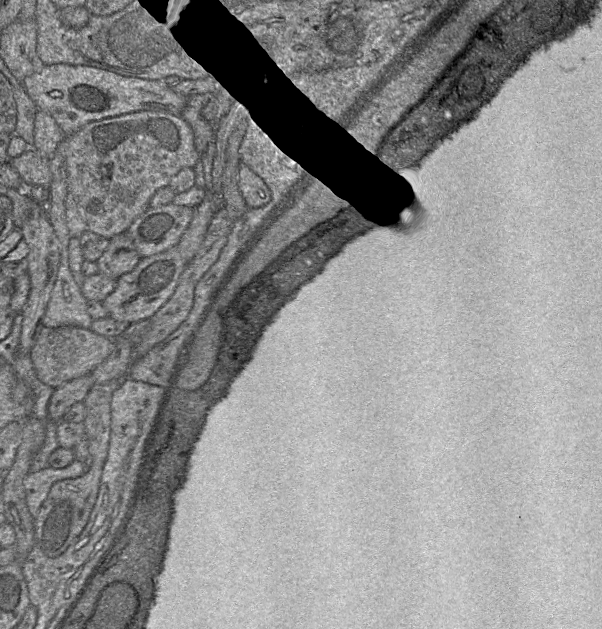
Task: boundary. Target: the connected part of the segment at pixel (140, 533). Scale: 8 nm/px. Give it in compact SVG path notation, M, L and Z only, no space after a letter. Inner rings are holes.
M220 345L216 357L216 367L207 367L207 365L182 365L179 373L181 373L183 377L187 377L187 379L203 379L203 381L207 380L207 382L199 382L195 389L189 390L180 390L180 388L175 386L170 394L161 400L151 430L144 442L136 482L125 518L118 528L109 548L86 580L77 599L84 600L85 607L111 607L109 602L115 601L110 600L122 600L122 597L129 597L130 601L134 601L135 603L135 612L136 610L143 610L143 612L145 612L150 601L155 599L156 580L163 569L169 545L170 528L174 518L174 497L186 480L189 459L194 445L198 441L204 428L207 415L218 402L226 397L231 384L237 377L232 376L232 374L235 372L238 358L224 358L226 354L225 351L226 345ZM88 581L101 581L101 584L106 586L101 586L105 588L97 589L96 584L88 584Z

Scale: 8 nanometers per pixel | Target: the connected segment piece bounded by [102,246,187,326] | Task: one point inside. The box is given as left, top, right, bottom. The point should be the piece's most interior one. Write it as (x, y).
(138, 294)

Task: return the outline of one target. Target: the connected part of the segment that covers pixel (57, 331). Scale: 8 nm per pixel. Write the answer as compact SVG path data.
M76 326L42 327L30 351L37 378L56 389L73 379L90 374L113 351L115 339Z

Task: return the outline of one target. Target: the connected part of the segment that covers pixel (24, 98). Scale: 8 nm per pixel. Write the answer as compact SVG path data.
M14 75L5 77L12 86L17 106L15 135L21 137L27 143L28 147L32 147L34 143L35 117L38 108L27 94L23 83L18 81Z

